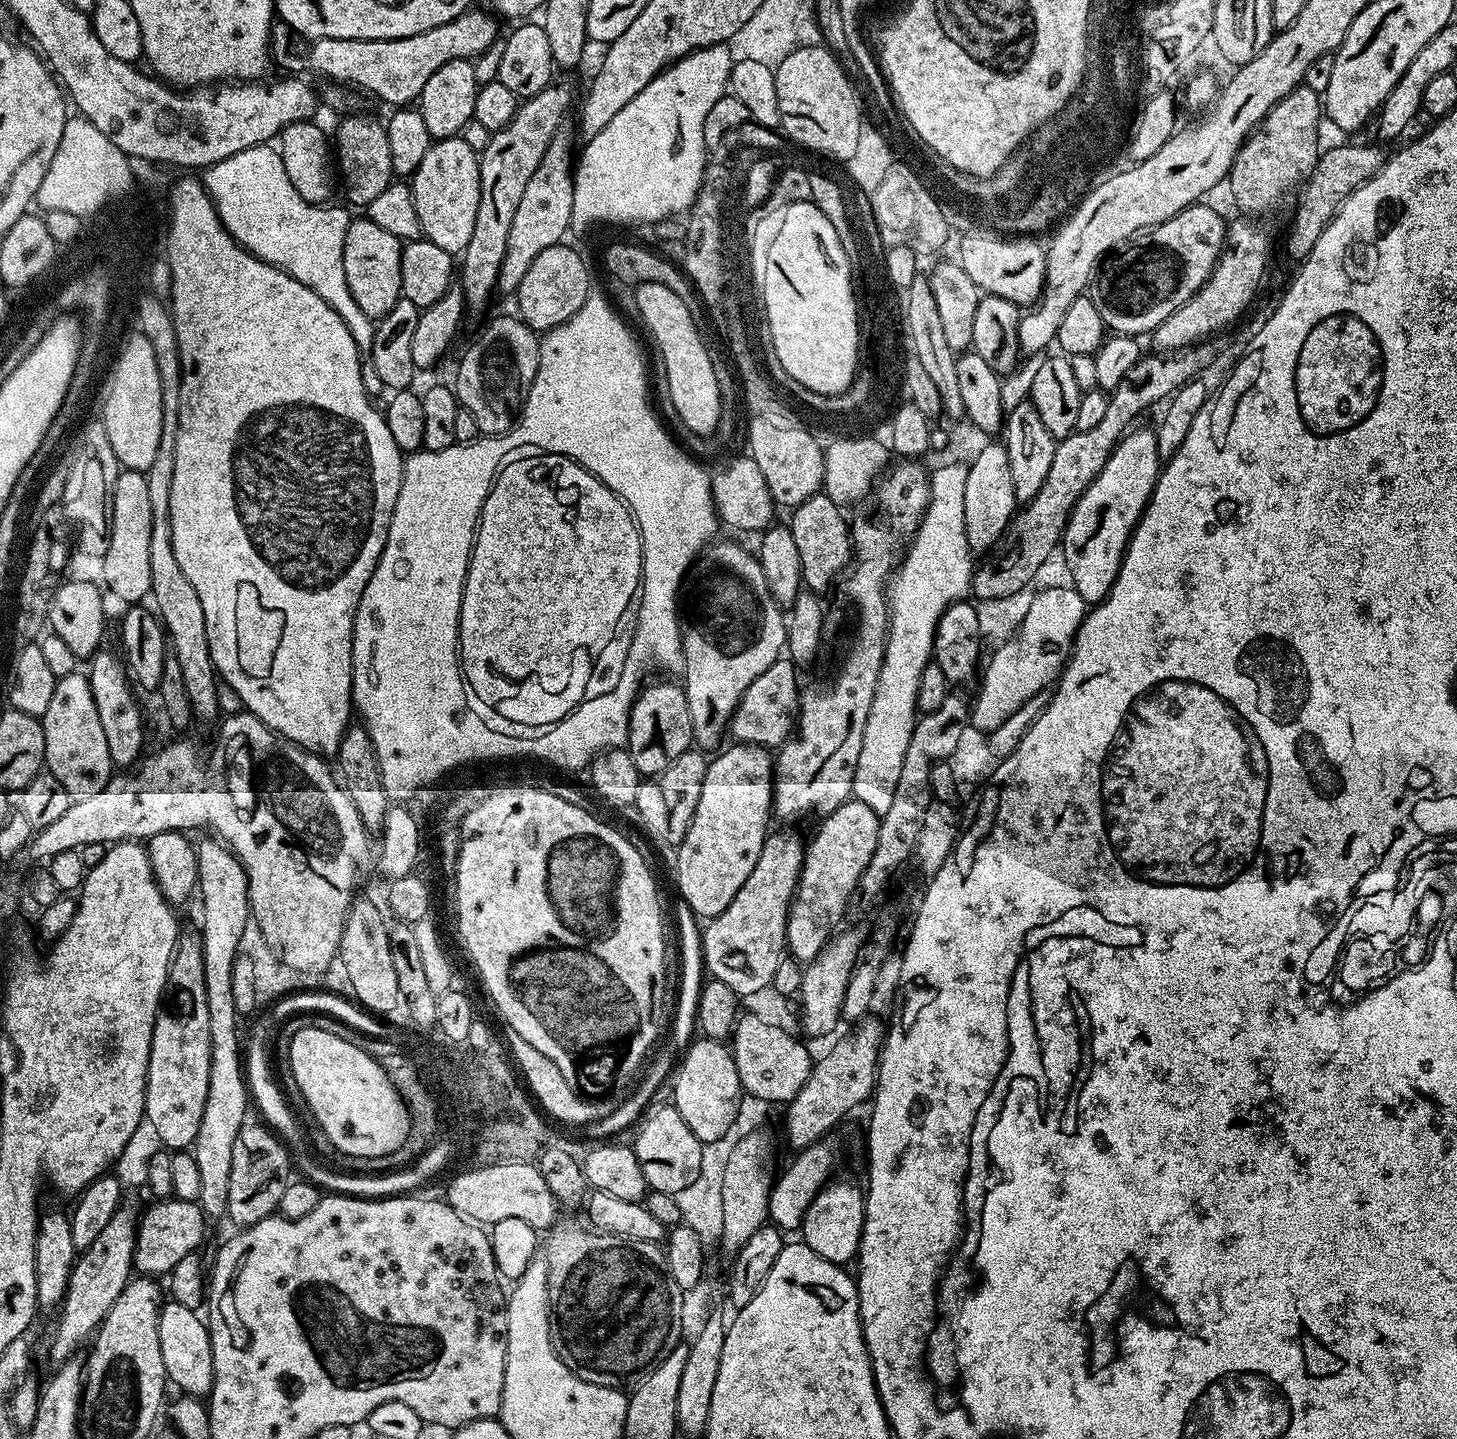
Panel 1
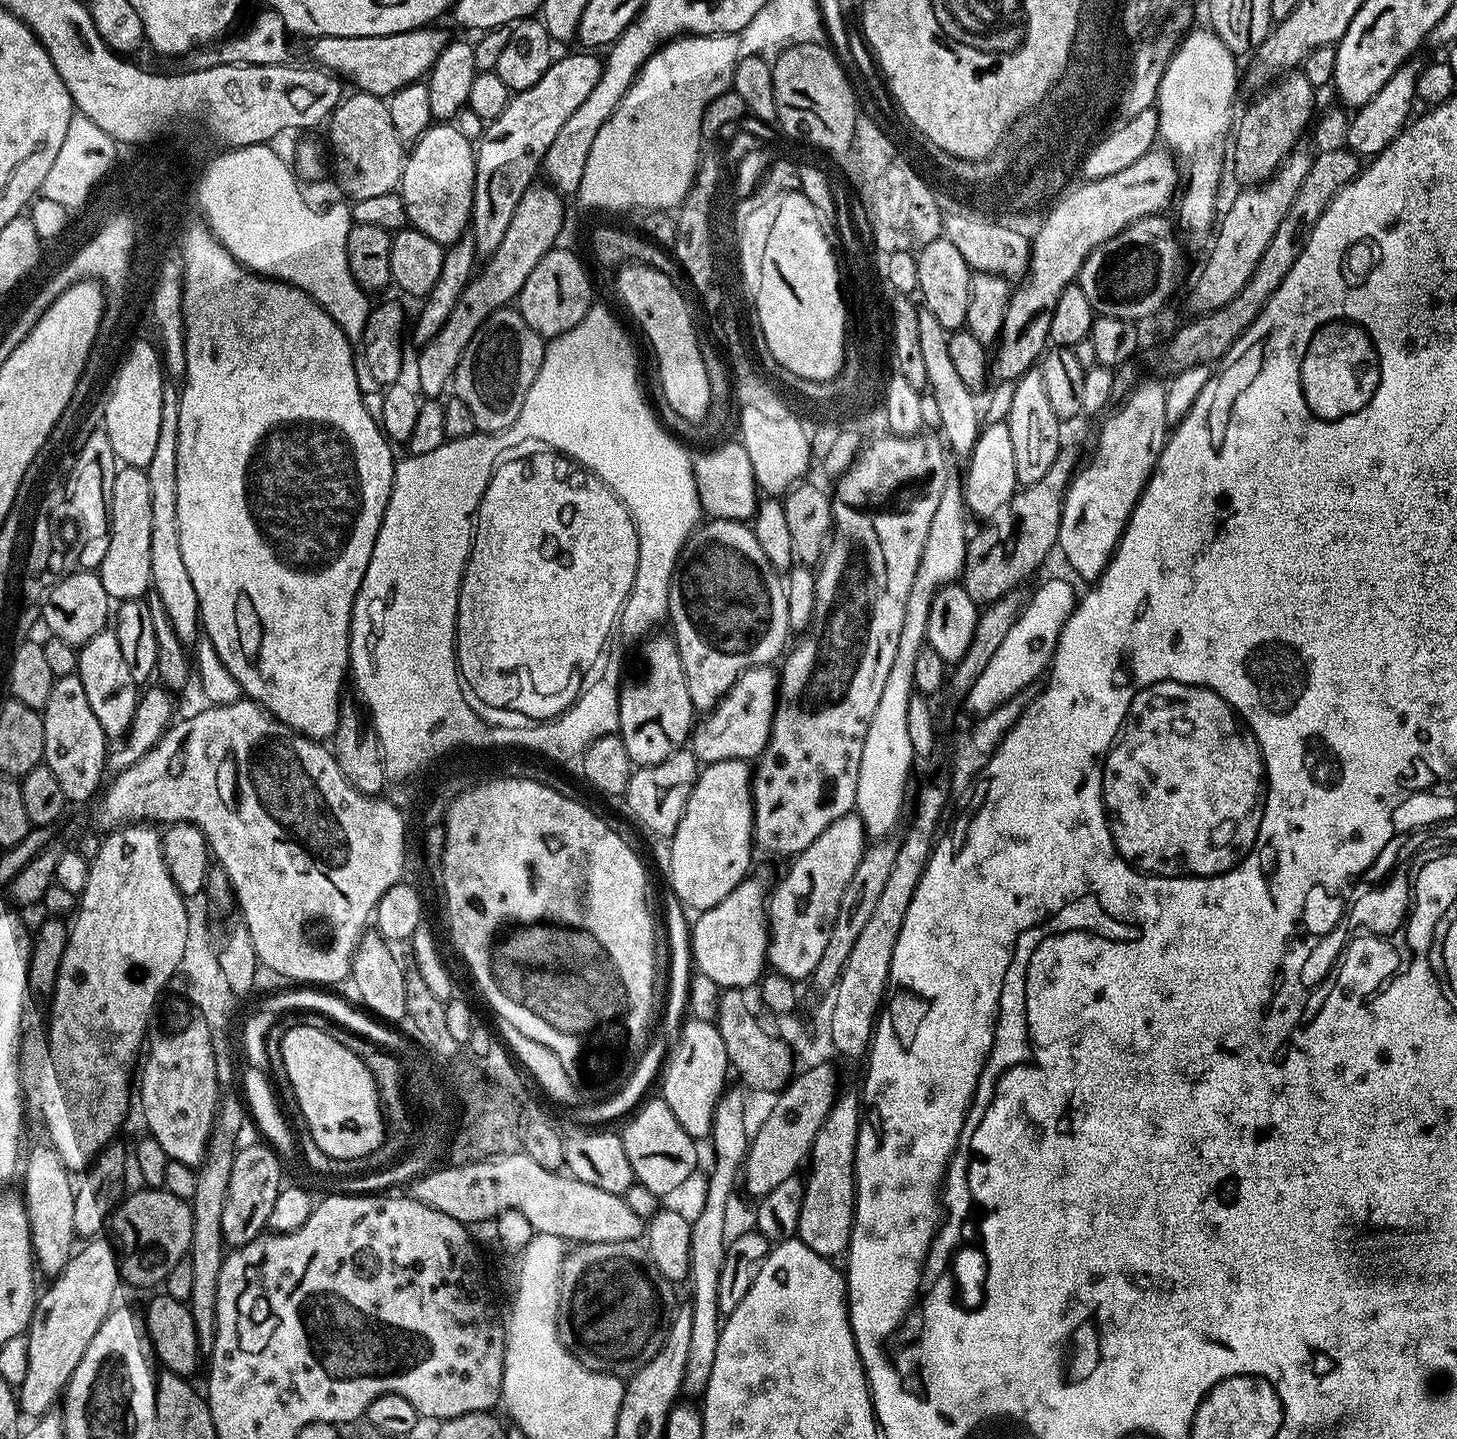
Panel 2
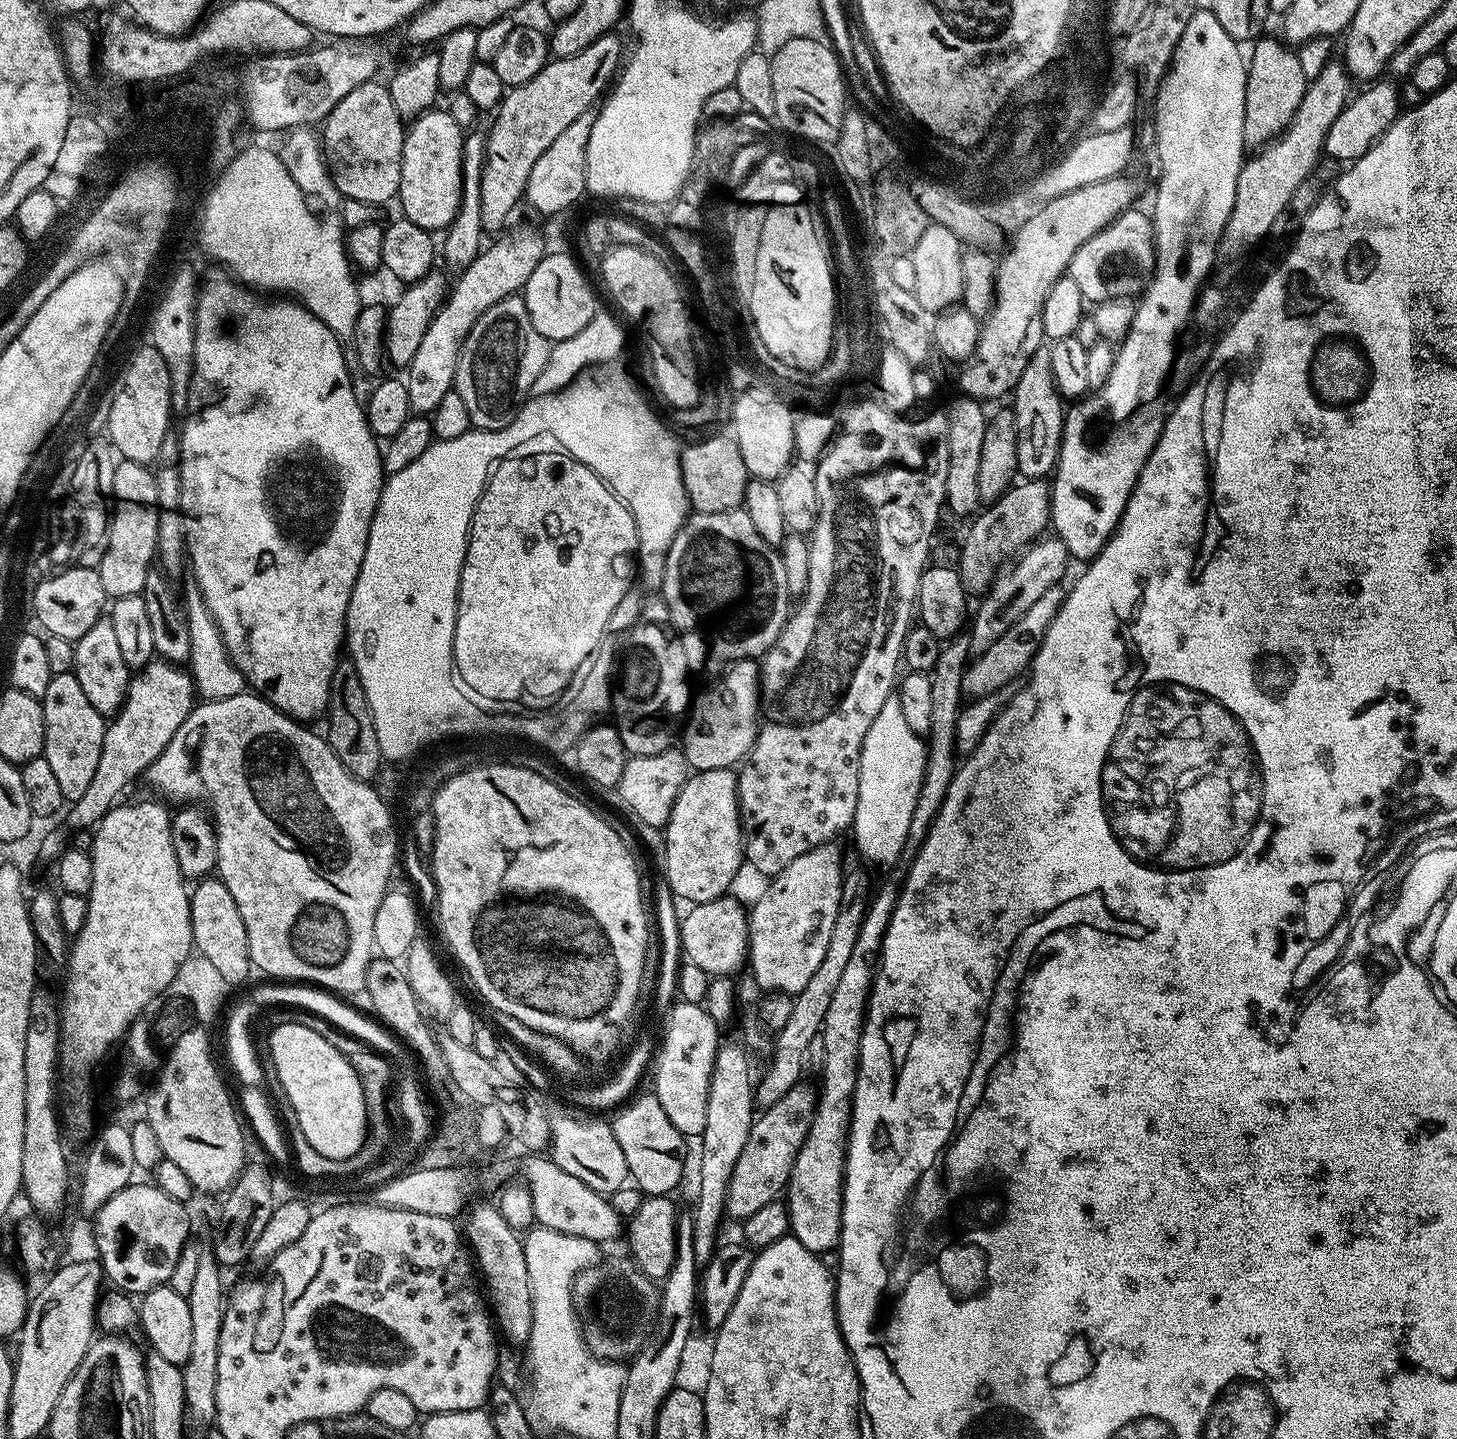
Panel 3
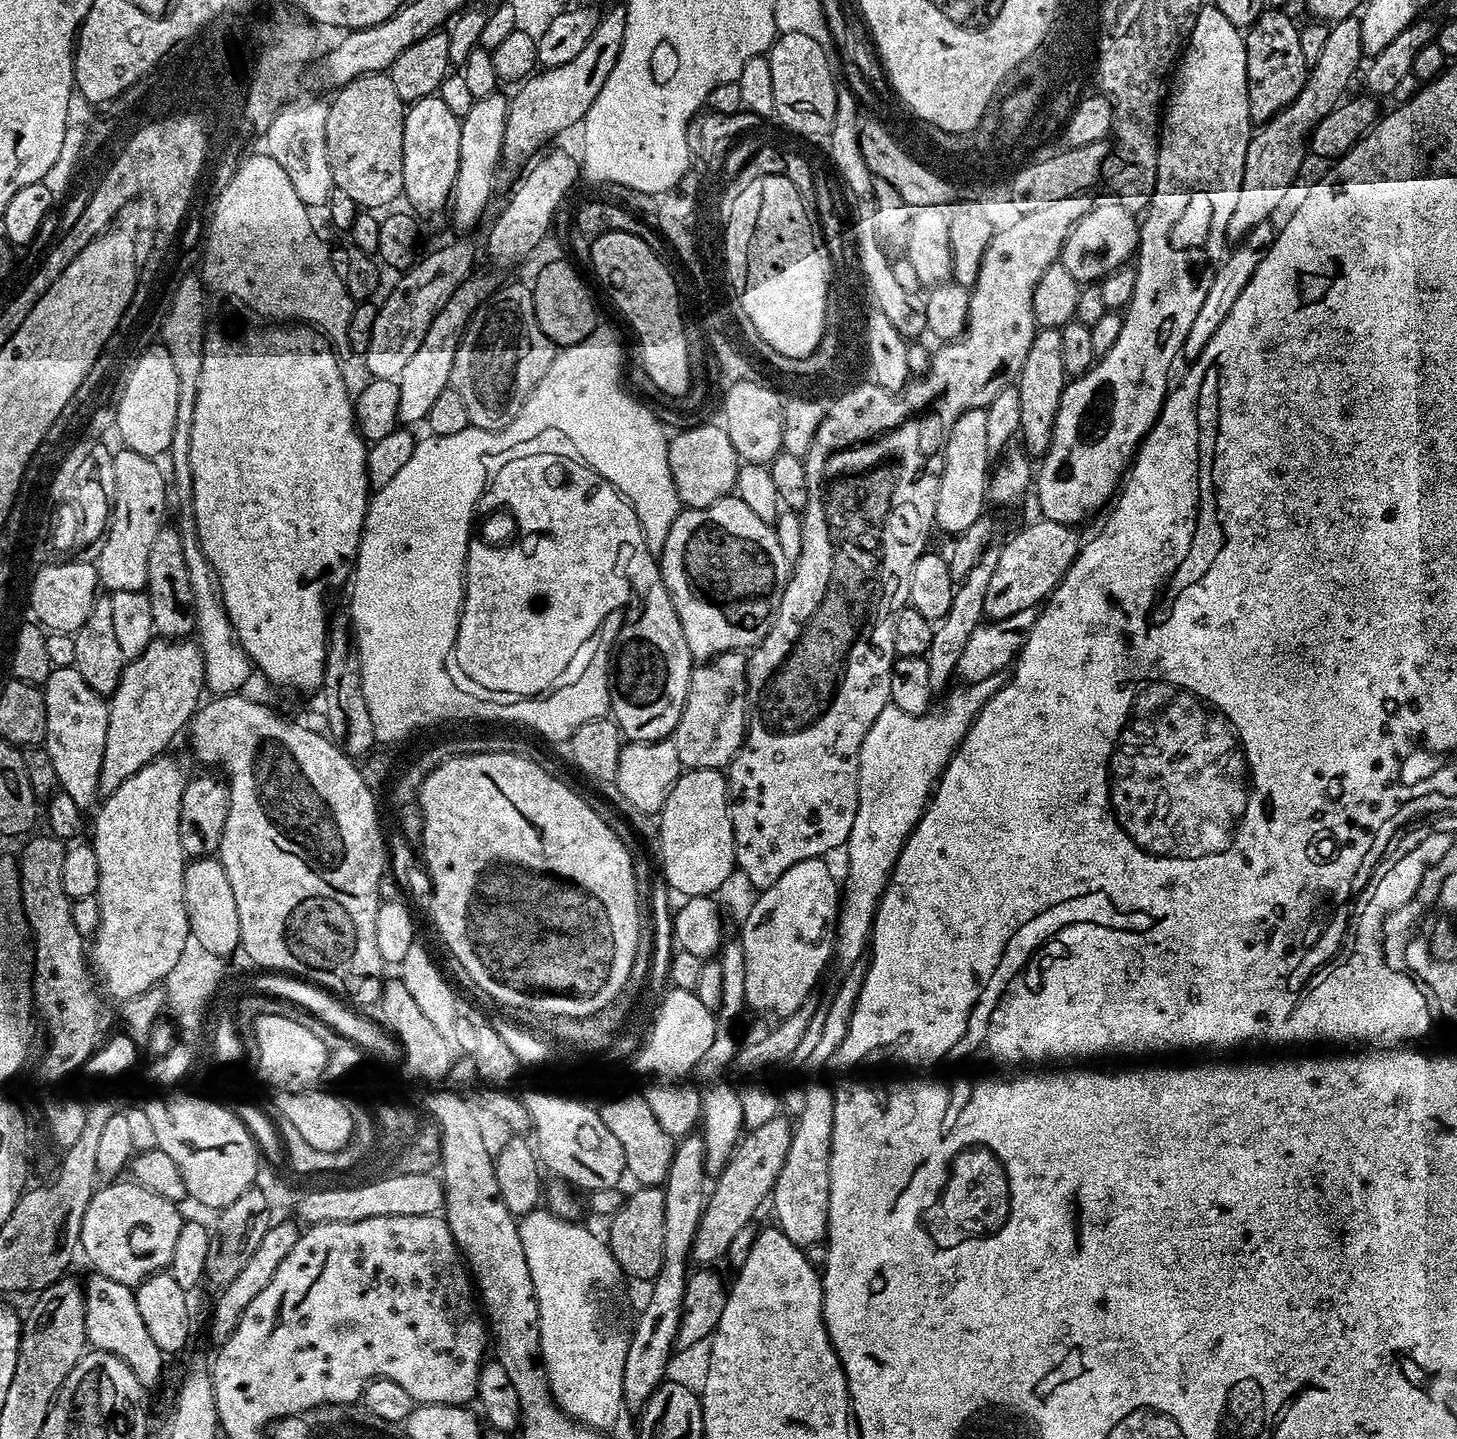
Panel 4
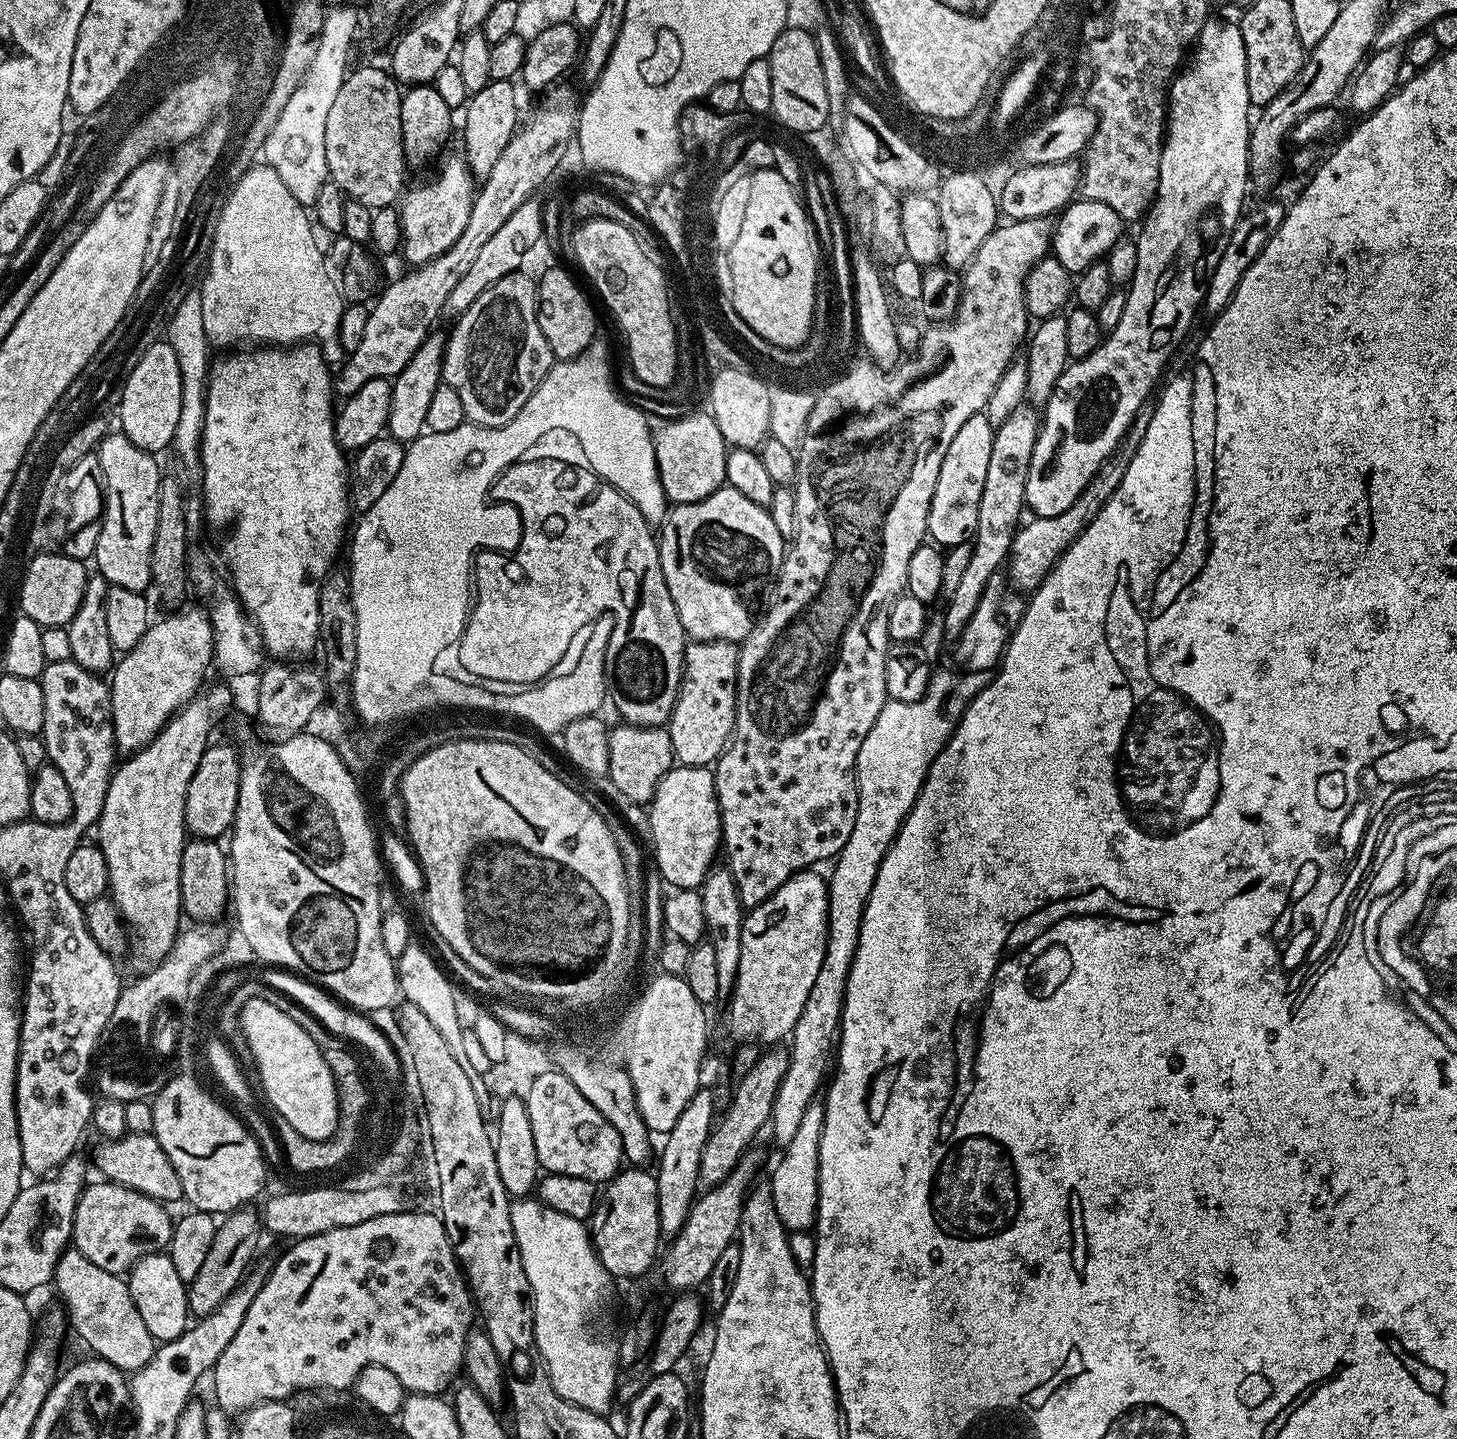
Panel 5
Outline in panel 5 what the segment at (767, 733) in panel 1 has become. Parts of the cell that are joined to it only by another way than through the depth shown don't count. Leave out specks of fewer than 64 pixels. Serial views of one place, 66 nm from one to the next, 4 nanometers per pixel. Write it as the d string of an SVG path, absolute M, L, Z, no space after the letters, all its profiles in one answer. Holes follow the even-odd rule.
M692 640L684 646L684 674L680 677L678 698L666 725L672 755L681 765L706 768L715 765L736 731L736 679L739 647L730 640Z

